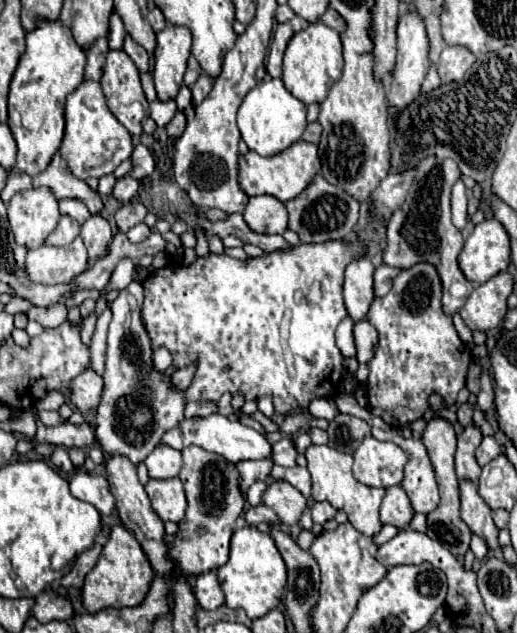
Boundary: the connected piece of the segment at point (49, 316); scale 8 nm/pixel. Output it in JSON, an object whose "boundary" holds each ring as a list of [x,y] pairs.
{"boundary":[[[55,304],[51,308],[31,308],[25,314],[29,320],[37,320],[45,328],[57,328],[67,320],[65,304]]]}

